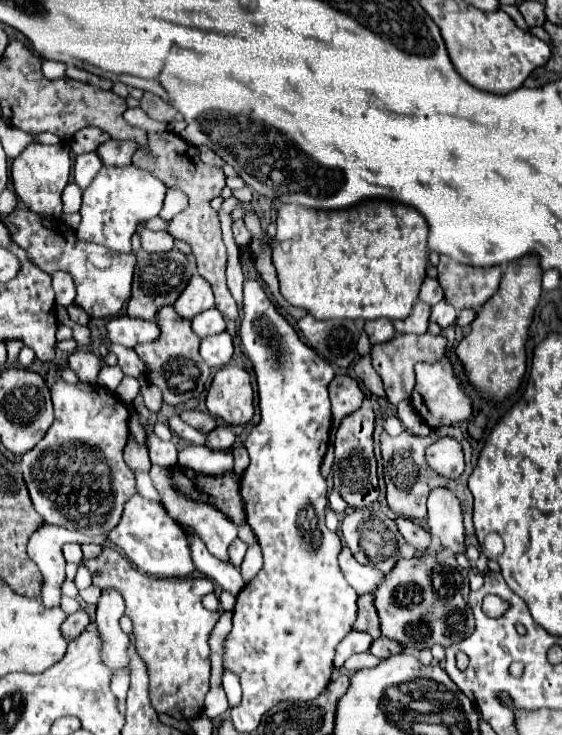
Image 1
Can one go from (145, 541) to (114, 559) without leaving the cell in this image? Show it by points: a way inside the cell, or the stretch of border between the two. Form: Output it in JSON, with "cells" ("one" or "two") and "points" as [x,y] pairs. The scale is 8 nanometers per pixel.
{"cells":"two","points":[[108,544],[118,547],[135,564],[137,569],[152,576],[182,579],[193,576],[196,573]]}

